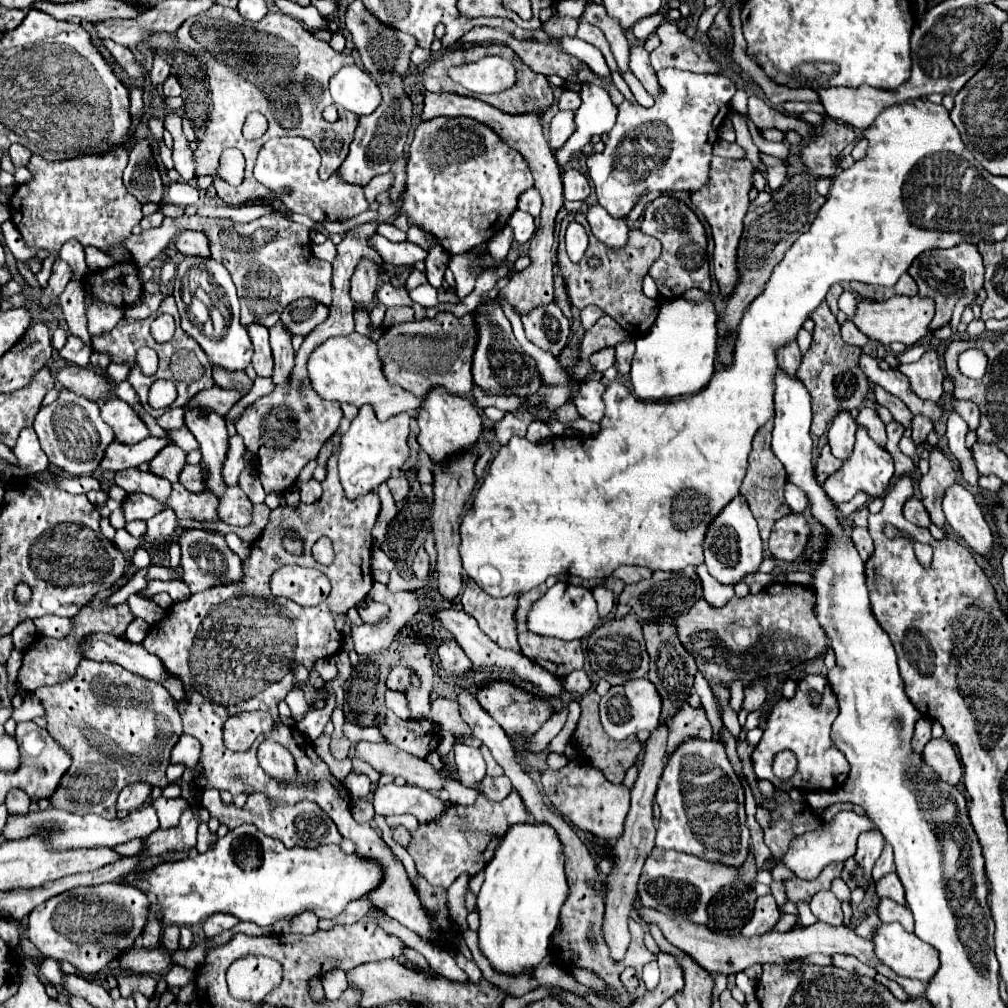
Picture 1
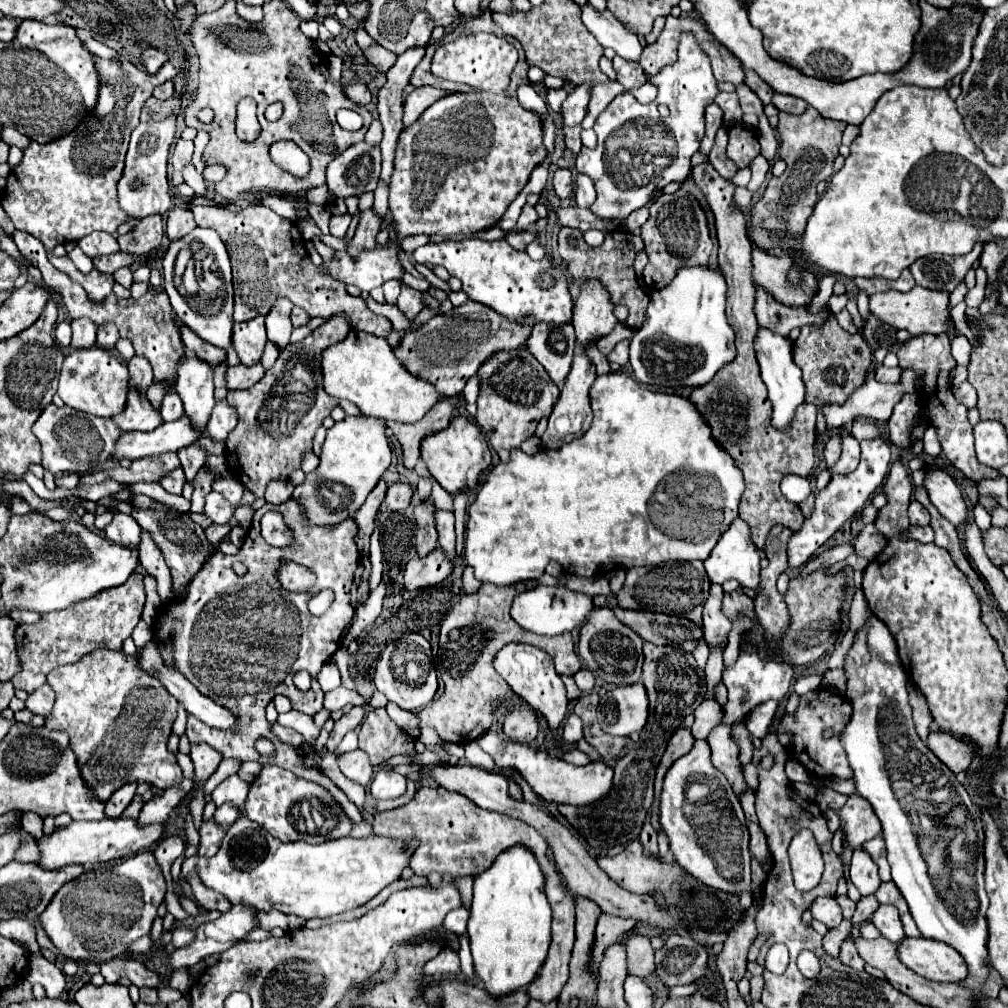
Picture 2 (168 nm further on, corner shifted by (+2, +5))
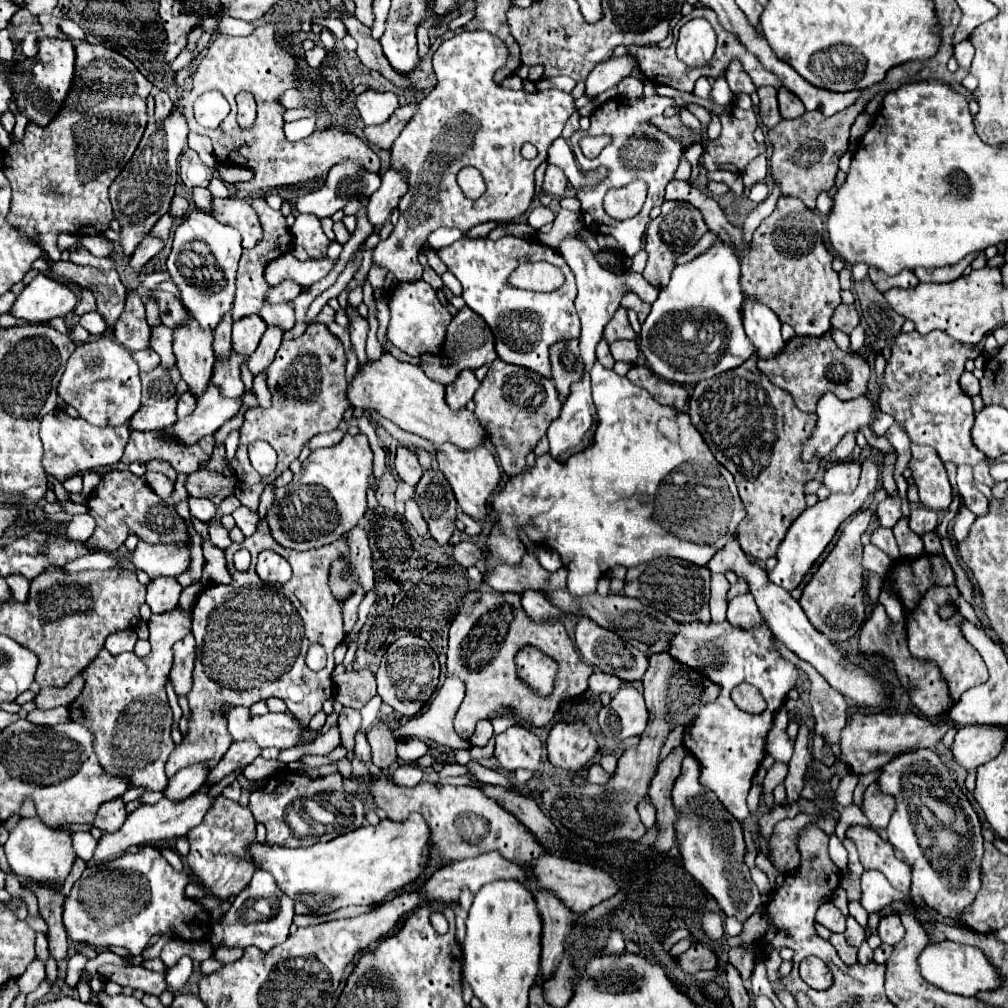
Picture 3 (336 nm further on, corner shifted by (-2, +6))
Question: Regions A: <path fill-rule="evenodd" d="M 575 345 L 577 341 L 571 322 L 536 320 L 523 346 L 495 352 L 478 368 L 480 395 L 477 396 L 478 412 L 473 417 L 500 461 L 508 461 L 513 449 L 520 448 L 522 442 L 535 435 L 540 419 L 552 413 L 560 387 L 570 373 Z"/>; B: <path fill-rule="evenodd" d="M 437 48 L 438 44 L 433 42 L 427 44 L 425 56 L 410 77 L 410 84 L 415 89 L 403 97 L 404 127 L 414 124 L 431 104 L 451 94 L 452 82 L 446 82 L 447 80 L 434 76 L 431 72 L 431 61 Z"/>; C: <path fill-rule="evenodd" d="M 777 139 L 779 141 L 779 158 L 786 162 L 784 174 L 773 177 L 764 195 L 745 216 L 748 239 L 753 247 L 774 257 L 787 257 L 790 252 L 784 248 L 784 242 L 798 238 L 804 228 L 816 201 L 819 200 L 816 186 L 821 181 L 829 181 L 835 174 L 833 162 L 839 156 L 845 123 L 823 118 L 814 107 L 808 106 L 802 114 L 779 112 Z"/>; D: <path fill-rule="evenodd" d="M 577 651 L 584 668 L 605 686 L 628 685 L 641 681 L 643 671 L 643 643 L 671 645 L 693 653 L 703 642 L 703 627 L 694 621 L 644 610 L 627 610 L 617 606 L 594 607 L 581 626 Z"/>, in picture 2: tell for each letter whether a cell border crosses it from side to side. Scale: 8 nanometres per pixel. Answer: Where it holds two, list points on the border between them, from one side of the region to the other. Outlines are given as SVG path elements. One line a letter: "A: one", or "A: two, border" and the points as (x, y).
A: two, border (523, 346), (542, 367), (559, 387)
B: two, border (415, 88), (430, 85), (449, 90)
C: one
D: two, border (613, 606), (614, 614), (623, 623), (631, 627), (644, 641)

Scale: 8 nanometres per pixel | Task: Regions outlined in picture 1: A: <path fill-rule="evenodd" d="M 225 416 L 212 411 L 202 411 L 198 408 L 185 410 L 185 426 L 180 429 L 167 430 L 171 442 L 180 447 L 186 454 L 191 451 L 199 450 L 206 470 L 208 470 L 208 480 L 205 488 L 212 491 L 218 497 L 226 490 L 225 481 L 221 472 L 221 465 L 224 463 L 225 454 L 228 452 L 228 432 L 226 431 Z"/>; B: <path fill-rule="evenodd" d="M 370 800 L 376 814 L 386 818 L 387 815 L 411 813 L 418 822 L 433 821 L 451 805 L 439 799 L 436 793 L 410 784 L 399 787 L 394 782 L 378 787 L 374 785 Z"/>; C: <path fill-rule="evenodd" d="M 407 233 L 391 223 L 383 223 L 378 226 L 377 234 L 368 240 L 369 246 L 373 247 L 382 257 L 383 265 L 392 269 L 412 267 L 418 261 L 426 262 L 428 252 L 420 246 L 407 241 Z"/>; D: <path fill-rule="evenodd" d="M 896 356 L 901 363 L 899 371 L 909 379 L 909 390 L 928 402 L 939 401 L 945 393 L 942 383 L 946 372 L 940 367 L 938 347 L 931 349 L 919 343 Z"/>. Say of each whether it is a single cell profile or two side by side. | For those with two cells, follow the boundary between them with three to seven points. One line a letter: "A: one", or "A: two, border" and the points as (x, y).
A: two, border (184, 426), (199, 444), (199, 449)
B: one
C: two, border (377, 234), (381, 234), (391, 242), (406, 241)
D: two, border (928, 348), (918, 360), (901, 365)

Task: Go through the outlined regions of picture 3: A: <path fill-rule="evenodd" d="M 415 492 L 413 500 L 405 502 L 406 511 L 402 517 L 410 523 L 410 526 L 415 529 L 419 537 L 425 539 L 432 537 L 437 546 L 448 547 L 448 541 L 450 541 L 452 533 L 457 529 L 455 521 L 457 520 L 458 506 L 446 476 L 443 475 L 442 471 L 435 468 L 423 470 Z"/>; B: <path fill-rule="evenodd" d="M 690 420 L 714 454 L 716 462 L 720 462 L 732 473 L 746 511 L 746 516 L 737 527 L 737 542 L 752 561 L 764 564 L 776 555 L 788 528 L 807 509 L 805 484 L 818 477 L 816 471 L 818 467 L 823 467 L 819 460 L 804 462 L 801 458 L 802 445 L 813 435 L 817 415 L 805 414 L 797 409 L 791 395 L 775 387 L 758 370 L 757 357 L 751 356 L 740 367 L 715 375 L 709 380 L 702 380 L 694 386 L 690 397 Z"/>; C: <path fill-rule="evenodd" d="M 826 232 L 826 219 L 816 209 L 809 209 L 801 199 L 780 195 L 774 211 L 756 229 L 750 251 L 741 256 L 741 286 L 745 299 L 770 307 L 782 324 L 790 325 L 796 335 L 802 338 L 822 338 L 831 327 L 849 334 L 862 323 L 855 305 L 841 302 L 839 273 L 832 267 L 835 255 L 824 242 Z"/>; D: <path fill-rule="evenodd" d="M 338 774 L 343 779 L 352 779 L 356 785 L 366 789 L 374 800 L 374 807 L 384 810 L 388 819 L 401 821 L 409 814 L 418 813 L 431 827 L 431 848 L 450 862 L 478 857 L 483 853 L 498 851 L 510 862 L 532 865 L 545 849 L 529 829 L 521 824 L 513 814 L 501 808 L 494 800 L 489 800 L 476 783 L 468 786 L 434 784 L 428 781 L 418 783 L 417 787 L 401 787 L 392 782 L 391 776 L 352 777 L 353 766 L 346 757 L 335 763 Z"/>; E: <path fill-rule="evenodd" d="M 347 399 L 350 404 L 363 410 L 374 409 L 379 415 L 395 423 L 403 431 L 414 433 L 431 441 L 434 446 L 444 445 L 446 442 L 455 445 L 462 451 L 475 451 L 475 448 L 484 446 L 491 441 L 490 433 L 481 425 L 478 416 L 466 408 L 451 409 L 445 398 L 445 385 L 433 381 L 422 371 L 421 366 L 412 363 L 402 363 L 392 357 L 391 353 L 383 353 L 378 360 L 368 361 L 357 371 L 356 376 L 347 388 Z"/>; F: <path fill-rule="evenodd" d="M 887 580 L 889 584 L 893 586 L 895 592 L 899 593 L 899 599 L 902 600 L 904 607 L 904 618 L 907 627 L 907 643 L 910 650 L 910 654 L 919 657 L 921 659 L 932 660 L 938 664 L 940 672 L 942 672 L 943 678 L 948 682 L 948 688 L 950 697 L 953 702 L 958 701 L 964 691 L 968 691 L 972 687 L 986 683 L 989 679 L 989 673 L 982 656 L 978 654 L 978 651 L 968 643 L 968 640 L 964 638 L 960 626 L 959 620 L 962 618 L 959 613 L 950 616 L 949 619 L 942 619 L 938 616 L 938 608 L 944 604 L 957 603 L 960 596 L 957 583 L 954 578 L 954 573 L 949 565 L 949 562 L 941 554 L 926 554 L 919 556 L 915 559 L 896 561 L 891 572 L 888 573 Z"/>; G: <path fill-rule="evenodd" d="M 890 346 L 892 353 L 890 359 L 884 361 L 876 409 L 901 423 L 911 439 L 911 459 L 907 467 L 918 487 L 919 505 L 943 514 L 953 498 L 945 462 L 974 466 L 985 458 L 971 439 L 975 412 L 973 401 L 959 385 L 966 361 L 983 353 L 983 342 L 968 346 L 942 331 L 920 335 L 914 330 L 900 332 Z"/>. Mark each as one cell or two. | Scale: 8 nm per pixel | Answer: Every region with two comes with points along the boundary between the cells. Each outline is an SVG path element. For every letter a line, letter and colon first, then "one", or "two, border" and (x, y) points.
A: two, border (413, 499), (428, 527), (429, 536)
B: one
C: two, border (840, 301), (829, 319), (831, 326)
D: one
E: one
F: one
G: two, border (911, 443), (931, 446), (937, 456), (944, 462)

